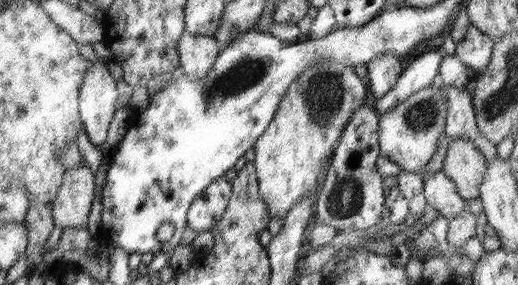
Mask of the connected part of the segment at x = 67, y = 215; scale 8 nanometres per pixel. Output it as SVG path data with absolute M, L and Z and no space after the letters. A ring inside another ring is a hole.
M84 160L78 167L67 169L59 194L51 203L55 226L61 229L87 226L92 199L97 192L94 180Z

